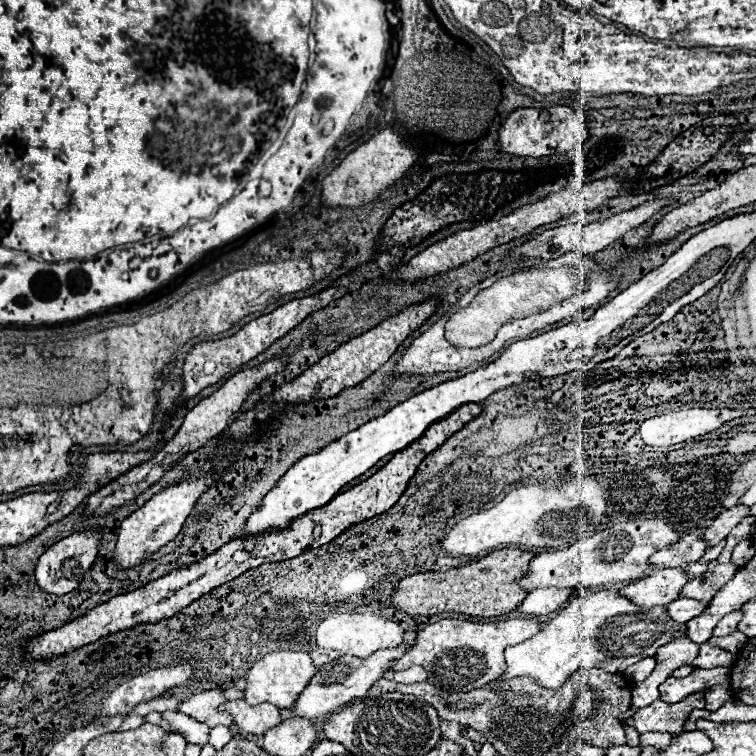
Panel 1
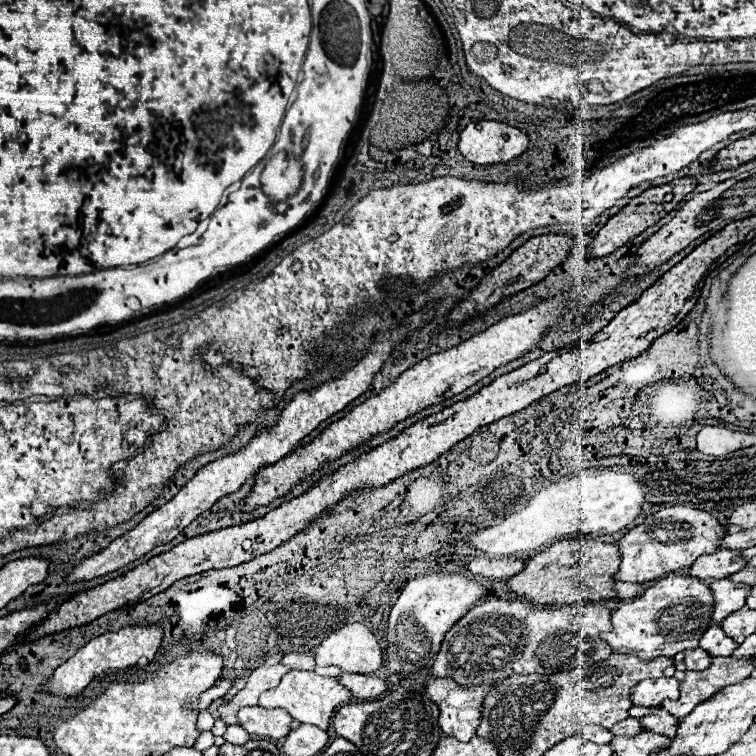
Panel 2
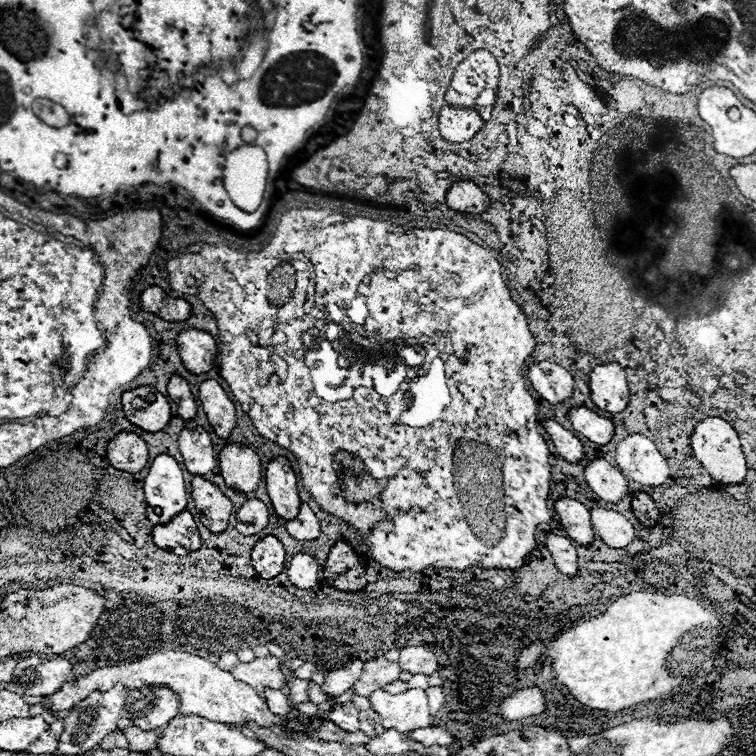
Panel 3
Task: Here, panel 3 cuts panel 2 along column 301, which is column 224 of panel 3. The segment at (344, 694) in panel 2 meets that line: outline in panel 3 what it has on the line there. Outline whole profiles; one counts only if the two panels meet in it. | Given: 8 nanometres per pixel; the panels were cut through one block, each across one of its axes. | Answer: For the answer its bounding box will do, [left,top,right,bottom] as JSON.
[30,650,306,734]

